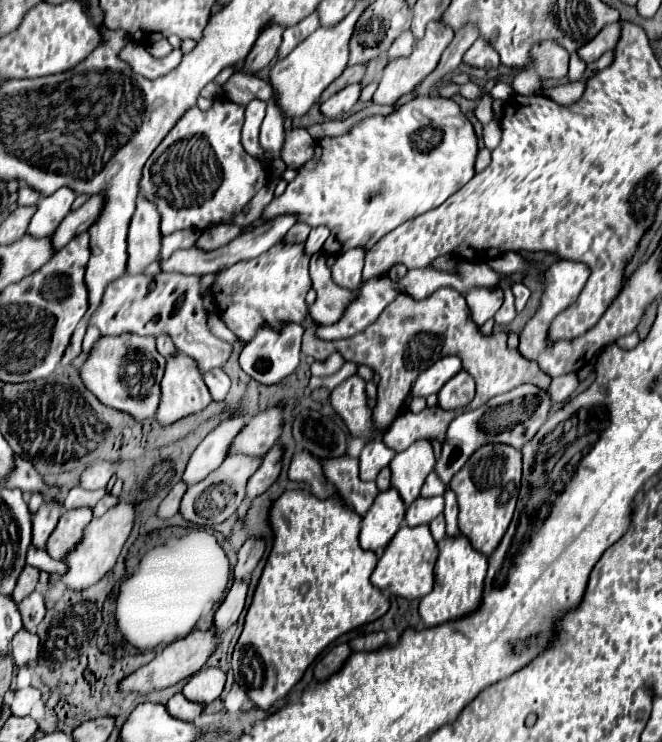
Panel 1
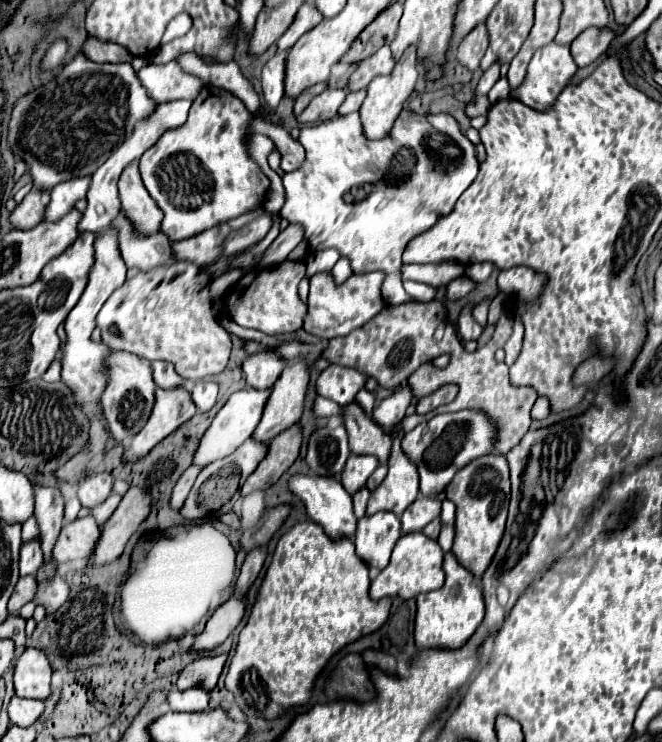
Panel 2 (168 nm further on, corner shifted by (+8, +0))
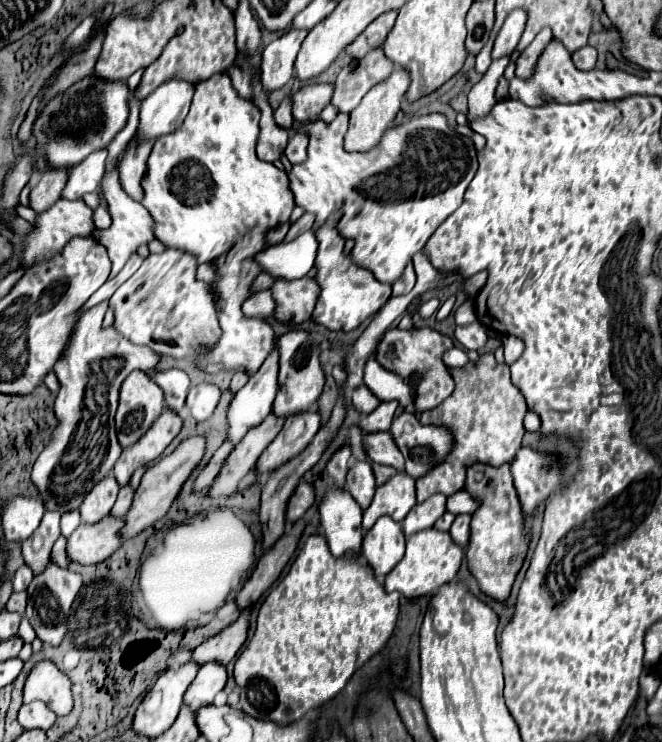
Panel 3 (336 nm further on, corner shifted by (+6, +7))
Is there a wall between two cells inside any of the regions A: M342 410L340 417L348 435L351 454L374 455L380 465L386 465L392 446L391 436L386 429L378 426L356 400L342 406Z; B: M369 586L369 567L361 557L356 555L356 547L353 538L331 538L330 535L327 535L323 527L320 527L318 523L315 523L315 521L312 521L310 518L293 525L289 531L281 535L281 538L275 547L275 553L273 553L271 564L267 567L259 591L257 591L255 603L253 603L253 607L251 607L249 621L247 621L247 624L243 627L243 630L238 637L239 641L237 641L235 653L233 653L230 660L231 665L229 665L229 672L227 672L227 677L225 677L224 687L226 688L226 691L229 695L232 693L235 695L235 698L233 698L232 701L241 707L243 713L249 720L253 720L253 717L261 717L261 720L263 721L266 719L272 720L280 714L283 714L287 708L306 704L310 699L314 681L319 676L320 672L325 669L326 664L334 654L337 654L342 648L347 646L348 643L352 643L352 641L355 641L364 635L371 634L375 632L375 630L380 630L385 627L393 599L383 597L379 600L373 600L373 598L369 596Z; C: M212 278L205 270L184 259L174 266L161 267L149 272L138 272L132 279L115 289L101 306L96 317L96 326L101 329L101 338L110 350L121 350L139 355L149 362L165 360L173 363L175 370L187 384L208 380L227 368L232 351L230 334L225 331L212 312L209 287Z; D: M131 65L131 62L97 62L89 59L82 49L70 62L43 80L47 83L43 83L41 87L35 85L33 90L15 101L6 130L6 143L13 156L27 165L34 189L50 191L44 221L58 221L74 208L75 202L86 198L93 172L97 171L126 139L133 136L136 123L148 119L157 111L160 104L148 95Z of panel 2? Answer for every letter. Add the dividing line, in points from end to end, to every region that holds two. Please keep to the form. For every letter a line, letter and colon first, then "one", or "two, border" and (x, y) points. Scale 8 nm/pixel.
A: one
B: one
C: one
D: two, border (89, 178), (75, 177), (59, 182), (50, 190)

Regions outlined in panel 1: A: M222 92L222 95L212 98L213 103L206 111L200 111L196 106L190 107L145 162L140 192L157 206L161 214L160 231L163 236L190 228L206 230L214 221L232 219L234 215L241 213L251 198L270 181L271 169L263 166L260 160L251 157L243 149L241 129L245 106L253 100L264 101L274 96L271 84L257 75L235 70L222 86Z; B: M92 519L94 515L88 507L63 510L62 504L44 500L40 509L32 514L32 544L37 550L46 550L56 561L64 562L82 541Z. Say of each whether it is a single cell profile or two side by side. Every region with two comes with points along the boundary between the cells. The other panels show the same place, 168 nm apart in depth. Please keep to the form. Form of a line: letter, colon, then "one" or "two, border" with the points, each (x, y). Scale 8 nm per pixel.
A: two, border (223, 93), (225, 97), (244, 106)
B: two, border (63, 510), (46, 540), (46, 549)

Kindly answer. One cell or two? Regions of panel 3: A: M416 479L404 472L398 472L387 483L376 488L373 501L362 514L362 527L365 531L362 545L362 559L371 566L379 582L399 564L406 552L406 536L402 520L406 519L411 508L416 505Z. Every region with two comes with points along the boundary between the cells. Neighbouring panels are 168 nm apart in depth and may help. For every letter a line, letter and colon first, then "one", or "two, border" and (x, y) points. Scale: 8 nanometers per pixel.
A: two, border (401, 523), (394, 521), (389, 516), (382, 516), (369, 530), (365, 531)

